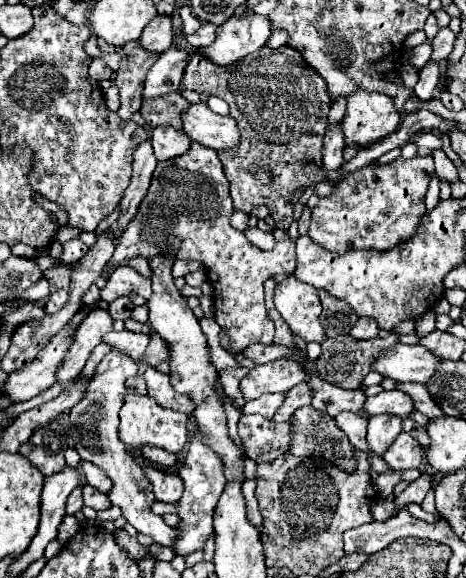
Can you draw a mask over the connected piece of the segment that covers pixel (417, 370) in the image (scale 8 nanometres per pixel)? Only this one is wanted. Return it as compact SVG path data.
M398 343L398 347L392 347L380 355L374 363L374 371L396 381L428 383L434 379L438 363L442 363L442 359L434 357L432 351L426 351L426 347Z

